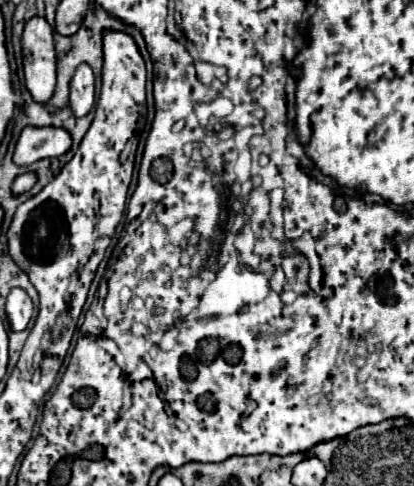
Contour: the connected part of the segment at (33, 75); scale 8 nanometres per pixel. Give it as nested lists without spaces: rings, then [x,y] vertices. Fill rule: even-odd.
[[[33,17],[23,31],[23,67],[27,90],[37,103],[47,103],[55,91],[53,29],[43,17]]]

